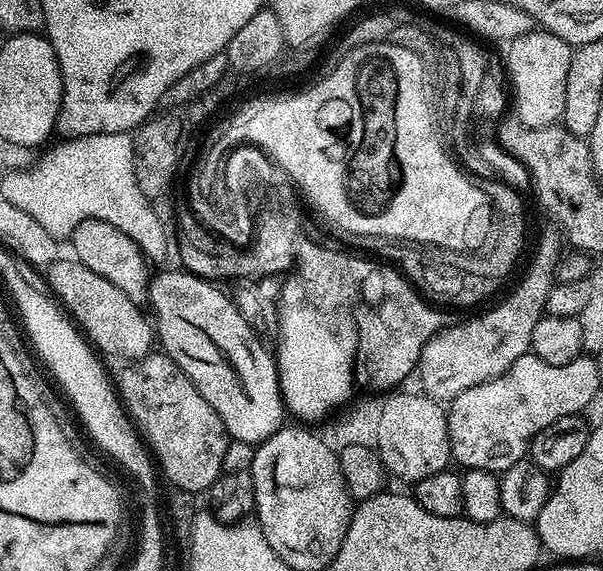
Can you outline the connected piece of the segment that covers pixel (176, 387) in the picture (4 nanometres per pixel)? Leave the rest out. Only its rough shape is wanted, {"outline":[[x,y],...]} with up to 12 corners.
{"outline":[[168,354],[115,386],[160,473],[208,491],[231,441]]}

